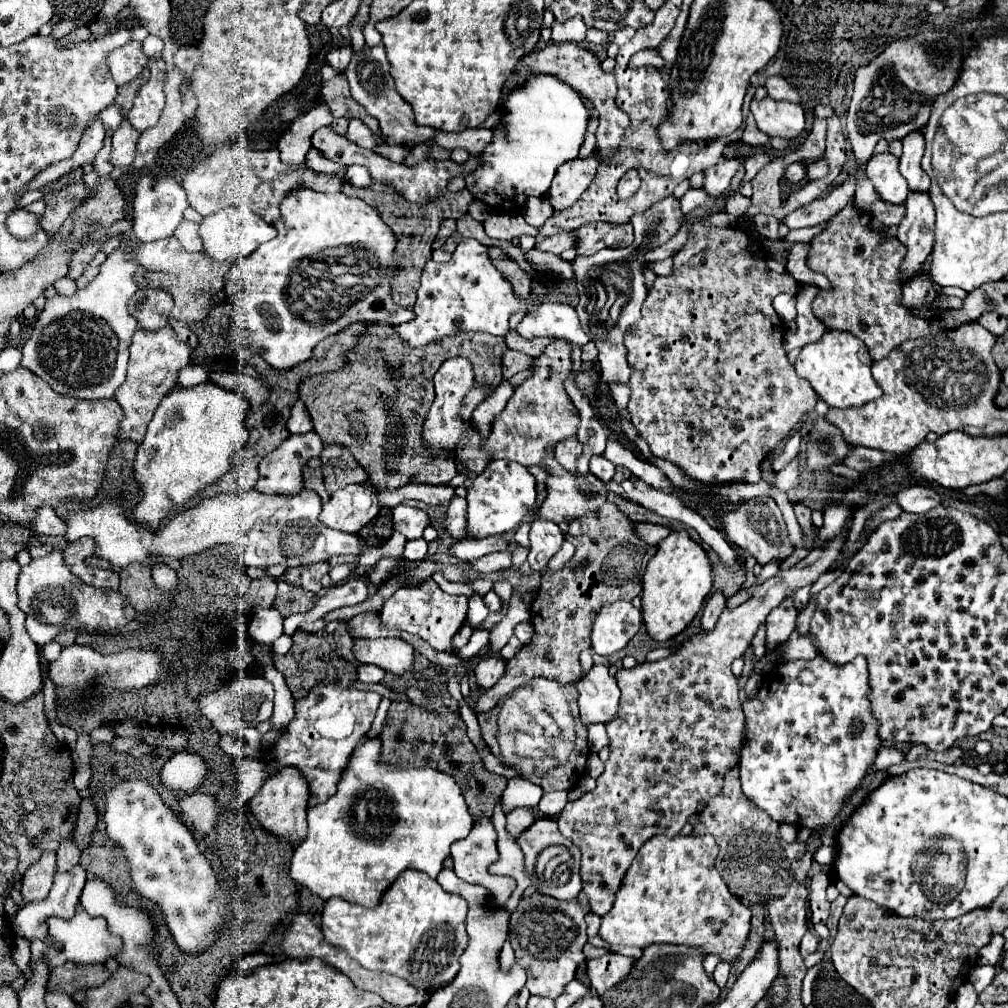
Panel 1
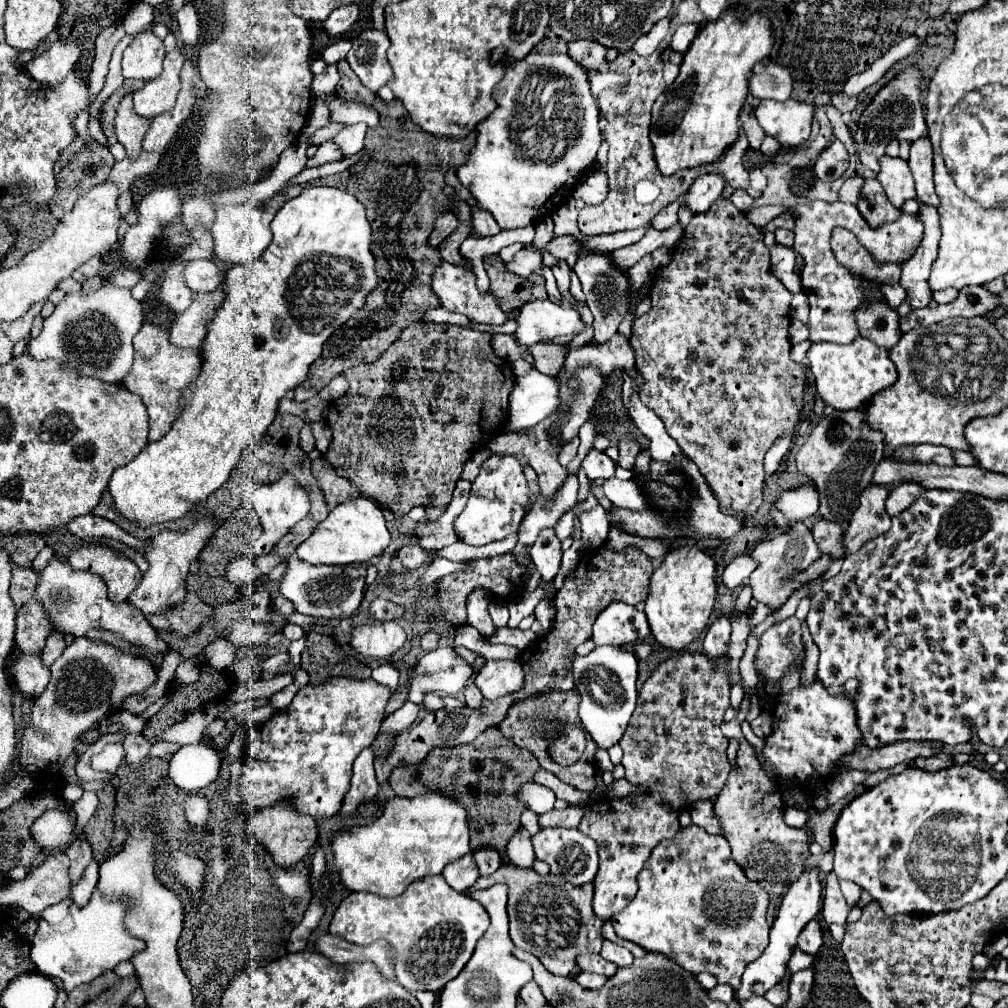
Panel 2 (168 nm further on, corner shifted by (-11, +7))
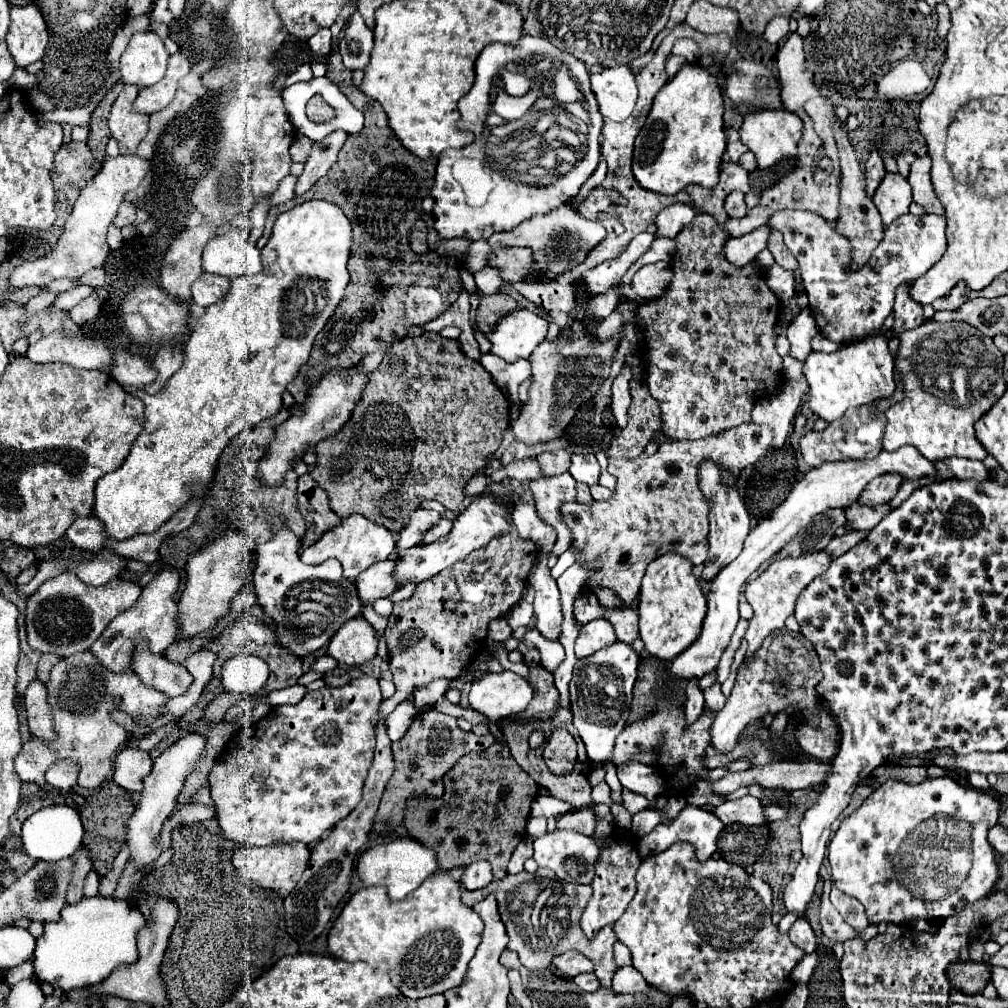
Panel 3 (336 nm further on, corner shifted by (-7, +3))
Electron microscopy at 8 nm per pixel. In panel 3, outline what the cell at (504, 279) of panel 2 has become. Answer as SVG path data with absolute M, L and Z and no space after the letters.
M492 293L492 295L484 295L480 299L478 311L476 311L476 323L480 325L480 329L484 333L490 333L494 329L494 325L508 315L510 311L514 311L518 307L516 299L512 299L506 293Z

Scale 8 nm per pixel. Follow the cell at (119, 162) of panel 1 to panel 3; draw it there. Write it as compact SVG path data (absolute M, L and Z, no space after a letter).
M124 85L108 115L110 135L118 141L122 155L134 155L138 143L148 131L148 115L132 111L132 101L136 99L138 91L140 87L136 85Z

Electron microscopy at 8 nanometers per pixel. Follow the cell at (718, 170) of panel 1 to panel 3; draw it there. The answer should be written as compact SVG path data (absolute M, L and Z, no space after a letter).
M678 203L670 205L664 211L660 211L656 219L656 229L660 237L676 237L682 227L692 221L696 215L696 207L692 203Z

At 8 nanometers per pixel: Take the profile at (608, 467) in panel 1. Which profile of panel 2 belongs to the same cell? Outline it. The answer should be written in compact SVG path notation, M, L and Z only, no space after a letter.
M592 449L592 451L588 451L588 455L582 461L582 469L586 471L586 477L590 481L594 481L594 479L610 479L610 477L614 477L616 463L606 453Z

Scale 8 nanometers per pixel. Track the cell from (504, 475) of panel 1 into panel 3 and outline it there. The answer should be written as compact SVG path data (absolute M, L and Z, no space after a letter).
M482 491L454 519L454 527L452 527L452 531L444 539L440 539L436 543L430 543L428 547L410 547L404 553L394 553L394 557L400 559L400 563L396 565L398 585L402 587L404 583L410 583L410 581L420 583L420 581L440 573L442 569L450 567L452 563L464 561L466 555L470 555L472 551L476 551L480 547L486 547L492 539L500 537L502 533L508 533L510 529L512 529L512 515L510 515L504 499L496 497L492 491Z

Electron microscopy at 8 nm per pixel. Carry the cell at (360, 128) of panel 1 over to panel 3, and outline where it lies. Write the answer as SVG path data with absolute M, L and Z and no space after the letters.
M334 131L332 135L314 145L312 153L306 159L304 173L298 177L296 195L306 193L320 177L324 177L338 163L338 153L344 147L346 139L348 139L346 131Z

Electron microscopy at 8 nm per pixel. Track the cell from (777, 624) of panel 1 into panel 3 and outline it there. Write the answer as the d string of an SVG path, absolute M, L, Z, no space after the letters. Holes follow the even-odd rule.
M786 627L772 631L772 635L764 639L762 647L738 667L738 677L736 677L732 695L728 697L726 707L718 713L716 723L712 725L712 745L718 751L726 753L734 747L746 723L766 713L780 713L784 709L792 709L794 713L800 713L806 719L796 731L796 741L800 749L812 759L820 759L820 761L834 759L838 751L840 731L832 715L828 715L828 711L820 707L818 703L818 695L814 687L816 683L820 683L820 679L822 679L820 663L818 663L818 655L812 643L808 643L808 639L804 639L802 633L792 633ZM774 639L776 639L776 651L774 651L774 661L772 661L770 645Z

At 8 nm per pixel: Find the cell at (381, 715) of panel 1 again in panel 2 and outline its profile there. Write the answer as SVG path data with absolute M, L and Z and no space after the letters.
M446 647L426 653L412 669L412 675L414 681L408 699L420 705L424 695L432 691L444 695L460 693L472 677L472 665L462 661L454 649Z

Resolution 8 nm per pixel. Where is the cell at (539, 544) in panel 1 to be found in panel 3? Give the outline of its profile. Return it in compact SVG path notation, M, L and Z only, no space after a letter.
M546 557L534 563L528 575L528 583L534 589L534 615L536 615L536 629L548 637L548 639L558 639L560 635L560 623L562 623L562 613L560 613L560 593L558 585L550 575L550 567L546 567Z

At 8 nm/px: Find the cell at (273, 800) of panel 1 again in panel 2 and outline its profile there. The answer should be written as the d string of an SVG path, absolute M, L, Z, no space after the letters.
M284 801L272 809L252 815L246 823L246 831L264 847L264 851L272 857L272 861L276 861L276 865L282 869L292 869L296 863L304 861L318 839L316 821L312 817L302 817L298 815L298 811L292 809L294 807L290 807L288 801Z

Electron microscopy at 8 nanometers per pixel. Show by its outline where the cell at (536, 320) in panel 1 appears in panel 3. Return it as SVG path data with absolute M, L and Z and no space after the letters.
M516 309L508 313L496 329L488 335L492 341L490 353L512 363L518 357L528 359L532 351L544 341L548 333L548 321L528 309Z

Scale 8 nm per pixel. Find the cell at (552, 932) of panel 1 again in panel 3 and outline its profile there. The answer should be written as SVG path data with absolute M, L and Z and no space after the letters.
M538 869L536 873L522 871L518 875L506 875L504 879L492 879L492 883L484 889L476 889L476 891L462 889L460 899L464 905L472 907L476 901L480 901L482 895L490 895L490 893L494 893L498 899L500 917L510 937L508 949L520 955L520 963L526 969L546 971L552 965L556 955L566 951L578 951L588 959L592 959L592 963L596 965L596 971L594 971L596 977L602 981L604 987L610 989L610 981L616 971L616 963L612 957L612 945L616 943L616 935L612 933L612 925L606 925L604 929L600 929L592 939L588 939L580 927L580 915L592 895L590 885L564 883L562 879L556 879L552 871Z

